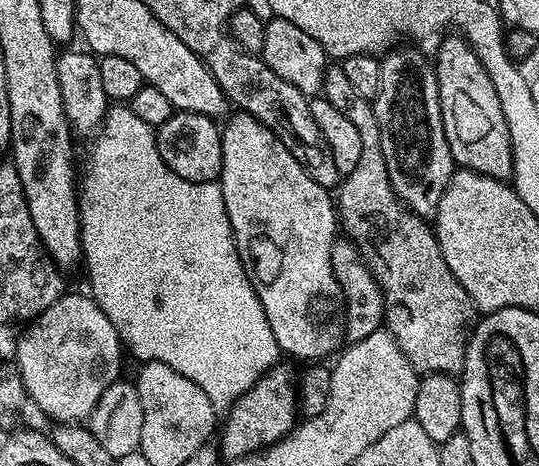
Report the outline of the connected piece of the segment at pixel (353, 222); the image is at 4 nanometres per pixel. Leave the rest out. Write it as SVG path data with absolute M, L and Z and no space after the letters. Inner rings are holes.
M338 64L327 65L321 93L334 107L340 108L340 112L344 112L348 120L352 120L356 132L360 132L360 161L356 163L356 168L352 168L352 172L344 175L337 187L336 213L345 237L361 251L374 278L380 284L386 305L385 329L390 331L415 370L423 375L457 375L466 359L470 335L476 325L474 301L470 299L468 292L464 292L464 284L460 284L460 280L452 276L452 268L448 268L448 263L444 261L444 252L440 252L438 236L431 223L412 212L398 198L388 174L388 164L384 164L384 148L380 148L380 124L376 124L373 101L360 96L360 92L352 88L348 76L344 76L341 65Z

